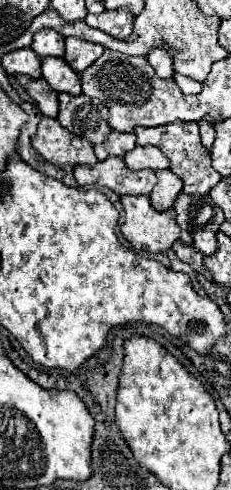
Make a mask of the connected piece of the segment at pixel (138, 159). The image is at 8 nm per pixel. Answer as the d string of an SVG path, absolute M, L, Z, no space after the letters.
M137 146L133 152L127 152L123 156L125 164L129 170L141 170L141 168L151 168L151 170L163 170L169 168L167 156L153 146Z

